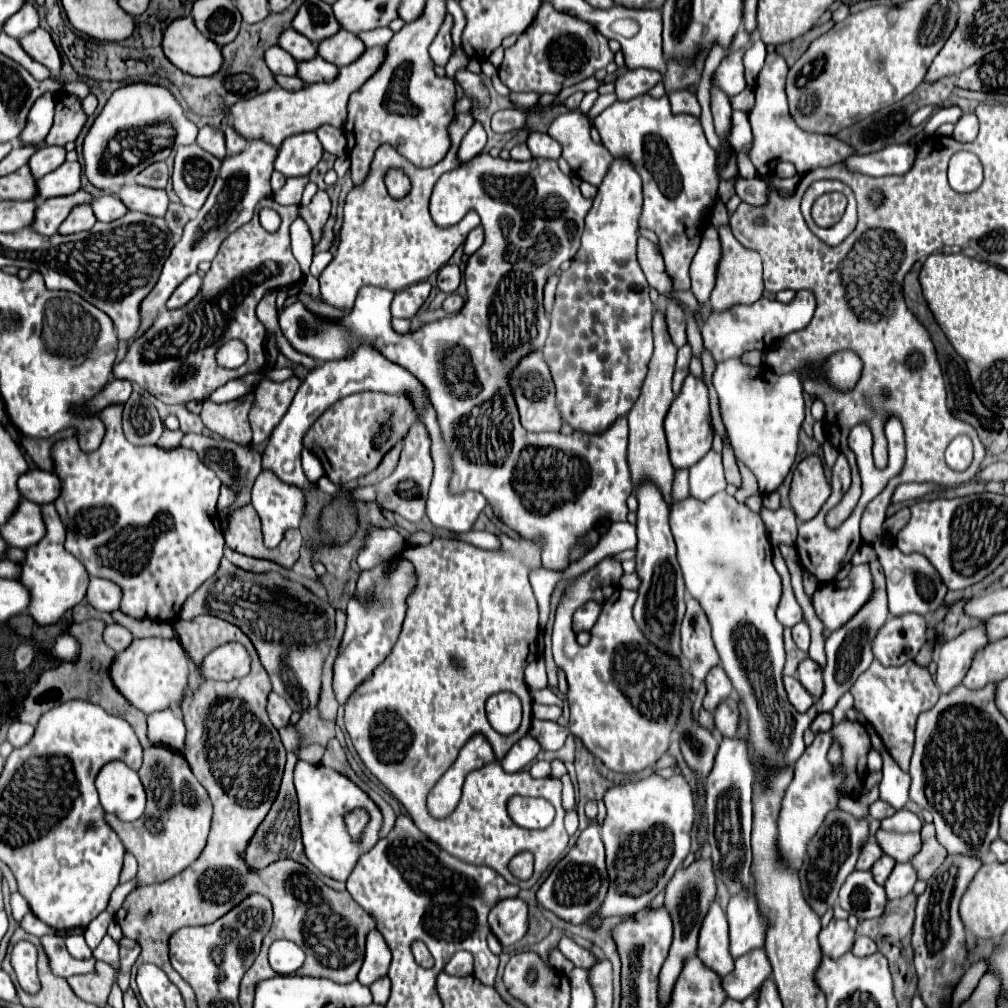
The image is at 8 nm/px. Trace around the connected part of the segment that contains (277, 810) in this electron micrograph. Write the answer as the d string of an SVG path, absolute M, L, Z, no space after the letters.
M287 762L285 774L283 774L283 782L281 782L281 788L279 788L279 794L277 794L277 800L273 802L269 814L259 824L259 828L255 830L253 838L247 844L245 860L247 860L249 868L253 866L253 860L255 860L255 868L263 868L263 866L267 866L267 864L271 864L275 860L281 860L281 858L291 858L291 860L297 860L297 862L301 862L305 866L311 866L311 862L305 856L303 842L301 842L301 826L299 826L297 792L295 792L295 784L293 784L293 768L295 768L295 764Z

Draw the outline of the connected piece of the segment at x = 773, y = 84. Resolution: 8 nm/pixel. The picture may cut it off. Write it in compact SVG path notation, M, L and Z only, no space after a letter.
M771 52L771 54L767 54L765 66L757 78L757 88L755 88L757 102L755 102L755 108L749 112L749 122L751 122L751 130L753 130L753 144L749 150L749 158L759 176L773 174L775 166L785 160L795 164L799 174L805 174L805 172L821 168L821 166L833 166L853 154L853 150L845 142L841 142L833 136L817 136L817 134L803 132L801 128L797 128L797 124L793 124L793 118L787 108L787 96L785 96L787 70L789 68L787 68L783 56L779 56L777 52Z

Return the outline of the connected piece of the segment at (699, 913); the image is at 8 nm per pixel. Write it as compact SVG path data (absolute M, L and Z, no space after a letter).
M701 858L697 862L693 862L689 868L679 868L673 876L673 880L669 882L667 890L665 890L665 908L669 910L671 918L673 918L673 928L675 928L675 936L673 936L673 944L671 944L671 952L669 958L663 964L661 976L659 976L659 998L661 1002L669 1000L669 994L673 990L673 984L681 972L683 960L687 956L691 956L697 948L697 932L701 928L701 920L705 918L705 910L709 910L709 904L715 900L715 876L713 876L713 866L709 858Z

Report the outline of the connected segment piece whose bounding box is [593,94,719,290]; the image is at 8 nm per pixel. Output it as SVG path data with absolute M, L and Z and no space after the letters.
M641 94L633 100L611 104L593 120L593 124L597 126L601 134L601 142L611 152L611 156L625 158L627 162L631 162L631 166L643 178L645 200L643 200L643 214L639 224L657 234L659 248L665 260L665 272L671 278L673 288L689 290L689 266L695 252L699 250L703 230L709 224L707 208L713 208L717 200L717 186L719 186L719 176L715 172L717 152L707 144L699 118L693 118L689 114L673 116L667 96L651 98L649 94Z

